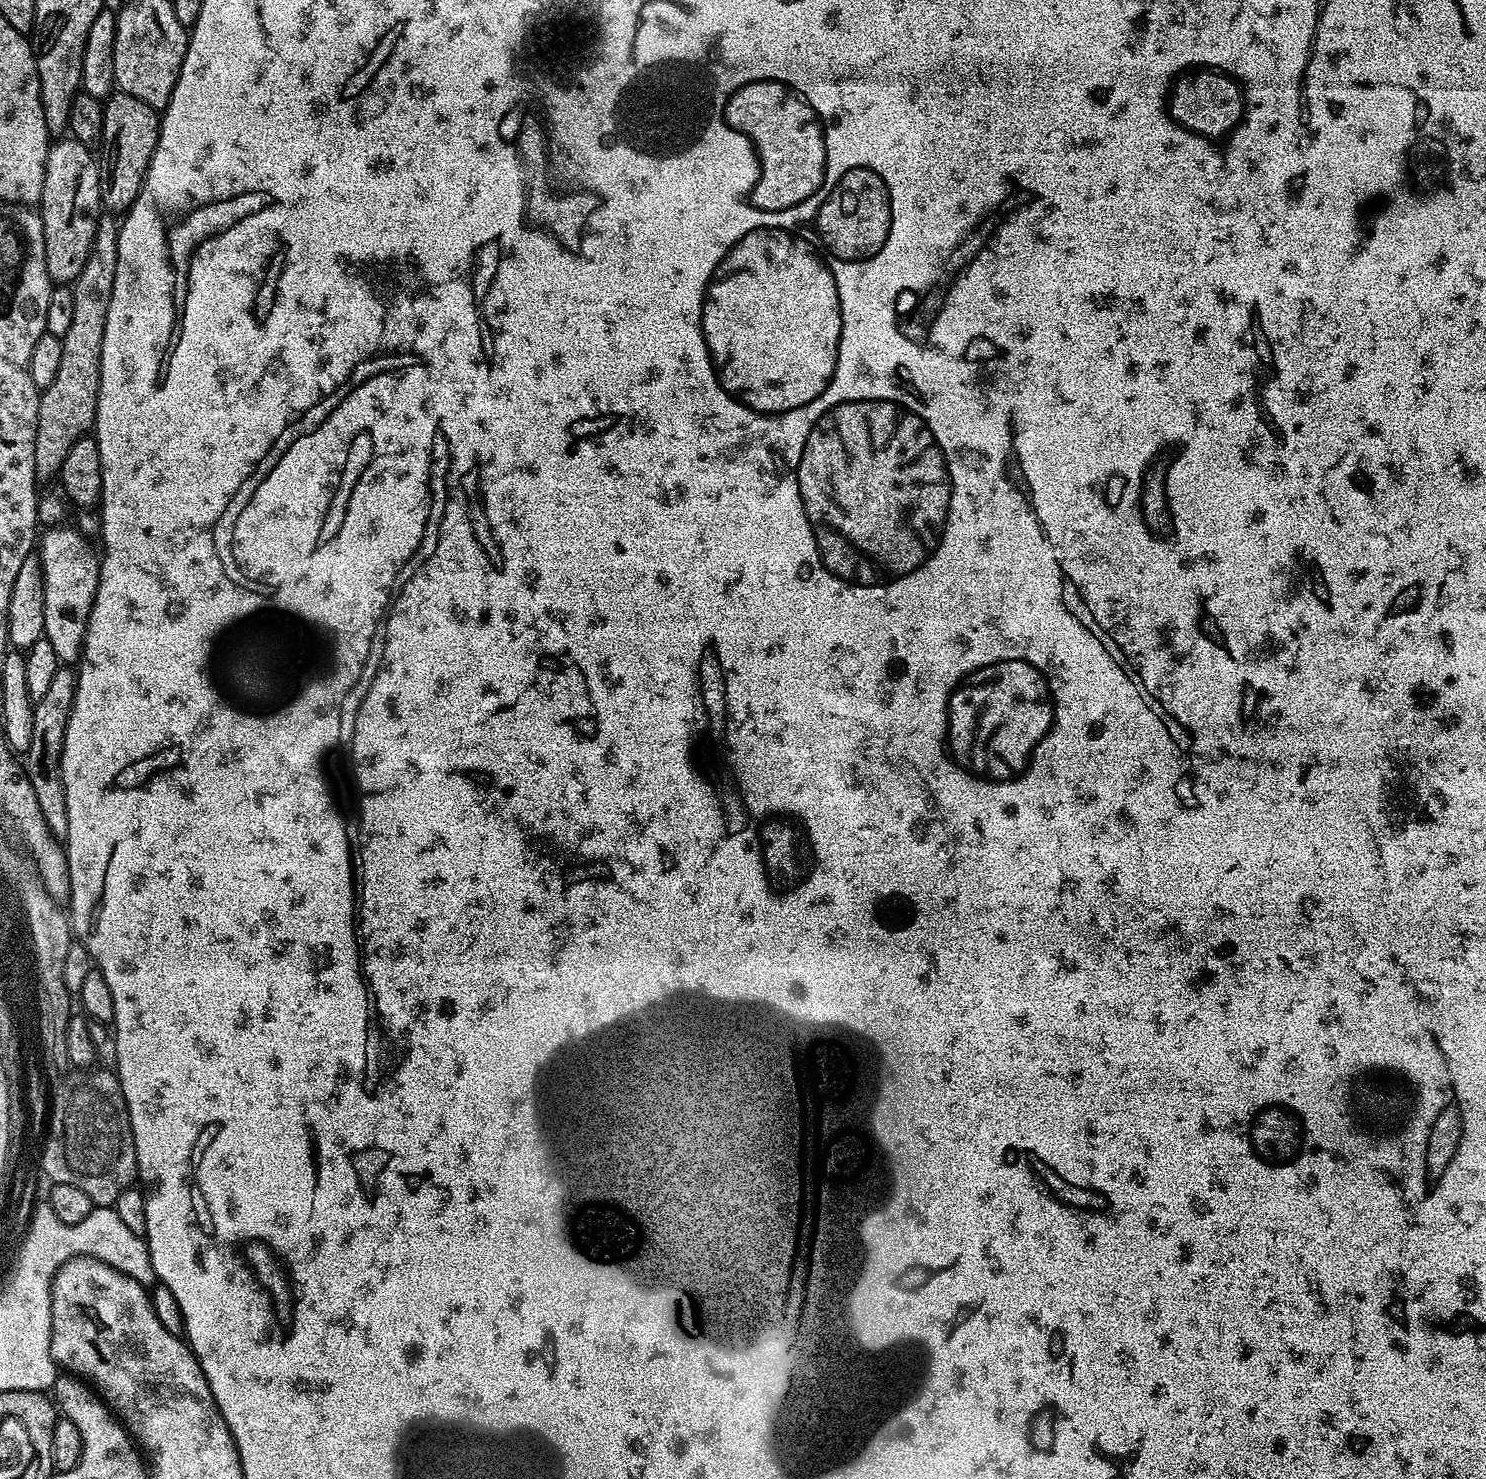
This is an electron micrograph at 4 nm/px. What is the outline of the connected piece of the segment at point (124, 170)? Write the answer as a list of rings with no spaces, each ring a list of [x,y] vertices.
[[[119,90],[113,91],[103,105],[100,147],[104,150],[104,160],[102,156],[100,198],[105,209],[120,214],[138,198],[140,186],[148,173],[150,158],[154,154],[154,146],[159,136],[159,115],[140,99]]]

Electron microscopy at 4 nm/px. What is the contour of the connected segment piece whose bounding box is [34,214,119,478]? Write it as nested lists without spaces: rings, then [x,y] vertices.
[[[110,214],[101,215],[90,257],[72,283],[73,319],[66,334],[61,337],[61,364],[58,365],[54,381],[41,391],[38,406],[34,460],[36,473],[42,478],[55,477],[70,446],[89,433],[95,425],[97,392],[101,378],[102,334],[105,332],[110,294],[113,293],[114,274],[117,273],[118,232],[119,225],[115,217]]]

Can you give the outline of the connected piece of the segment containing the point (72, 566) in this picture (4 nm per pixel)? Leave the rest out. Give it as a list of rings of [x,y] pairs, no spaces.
[[[52,528],[39,537],[38,555],[44,579],[44,638],[49,640],[58,660],[72,666],[84,649],[86,622],[100,573],[98,552],[88,545],[82,533],[72,528]]]

